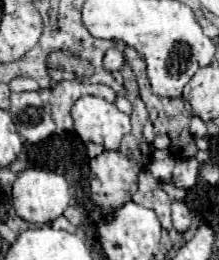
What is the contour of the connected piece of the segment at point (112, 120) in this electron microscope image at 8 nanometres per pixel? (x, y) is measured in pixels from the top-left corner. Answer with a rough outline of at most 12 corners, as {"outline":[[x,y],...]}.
{"outline":[[97,96],[79,98],[71,116],[83,142],[117,150],[129,116]]}

